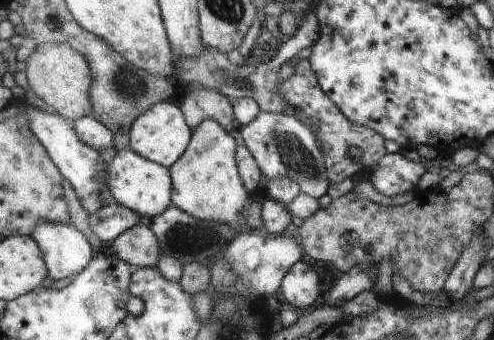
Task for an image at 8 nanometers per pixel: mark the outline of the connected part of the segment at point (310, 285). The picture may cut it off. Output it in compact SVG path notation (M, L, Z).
M300 260L287 271L279 295L283 304L290 309L303 310L313 306L319 295L317 273Z

